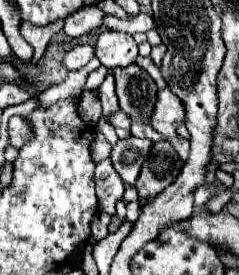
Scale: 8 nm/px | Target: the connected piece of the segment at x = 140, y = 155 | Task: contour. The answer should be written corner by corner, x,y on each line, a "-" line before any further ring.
126,137
118,139
112,145
110,161
124,185
134,185
136,175
140,173
140,167
144,163
144,157
148,157
148,151
152,147
150,139
138,139
138,137

